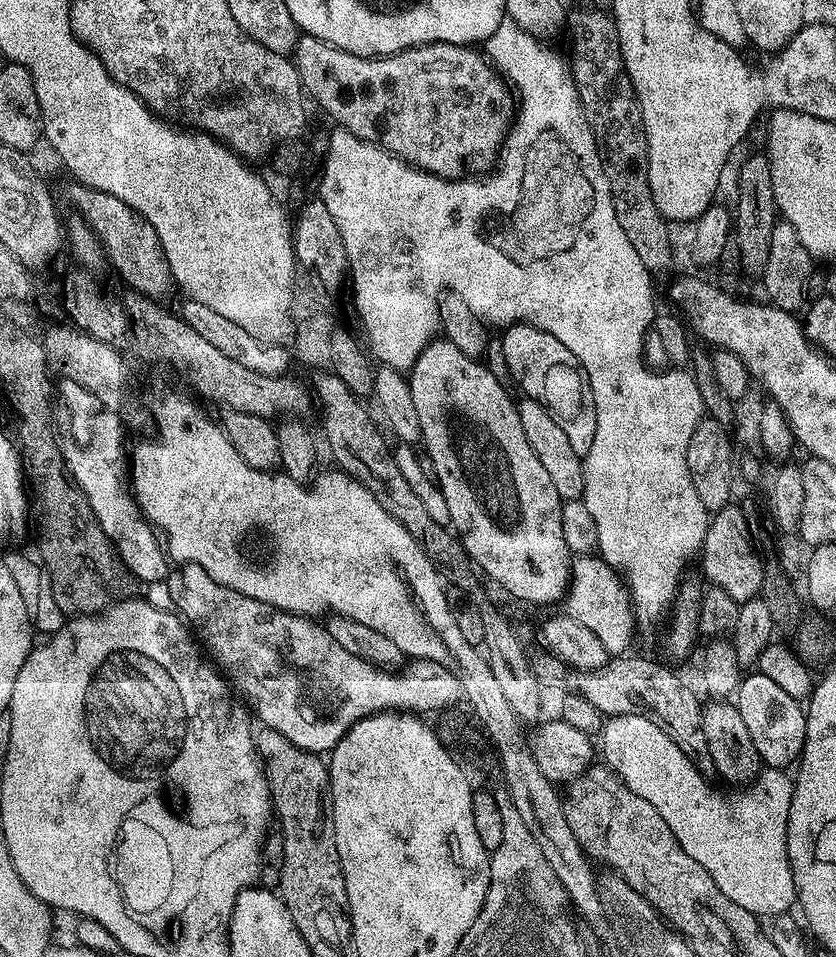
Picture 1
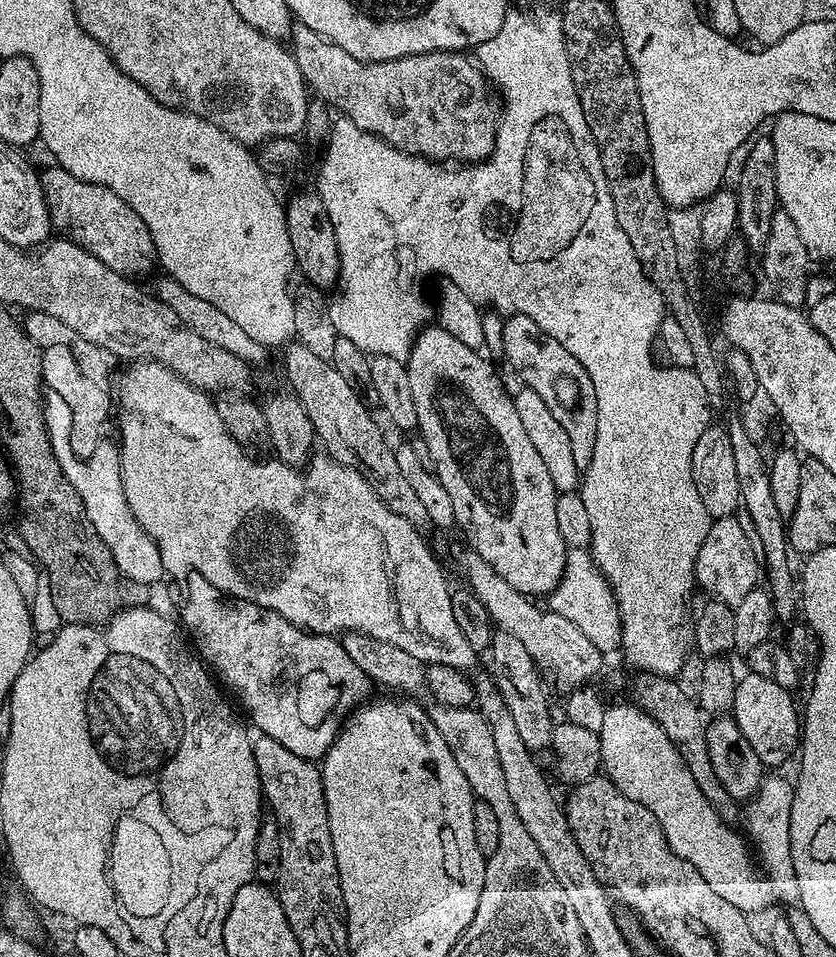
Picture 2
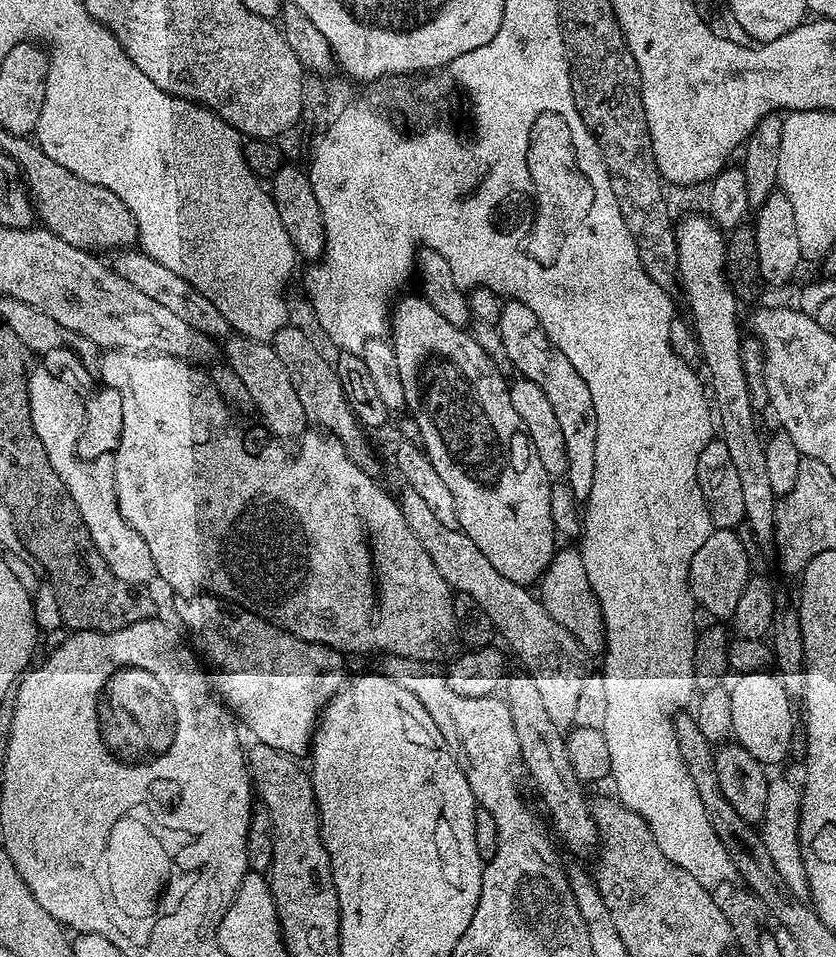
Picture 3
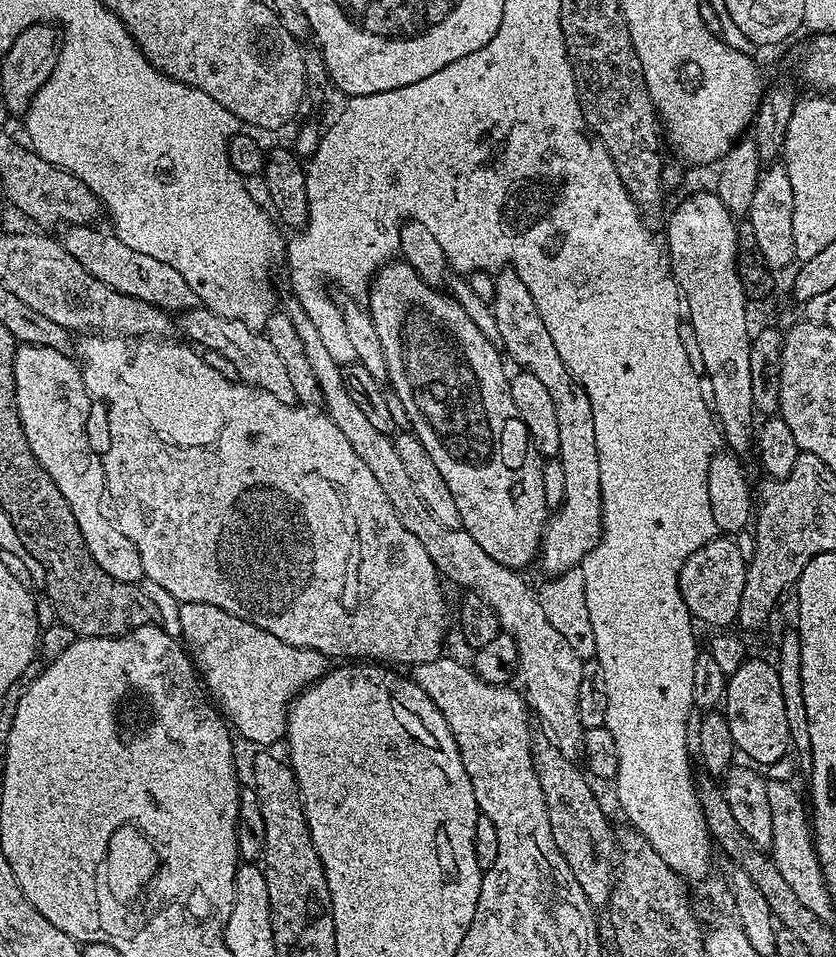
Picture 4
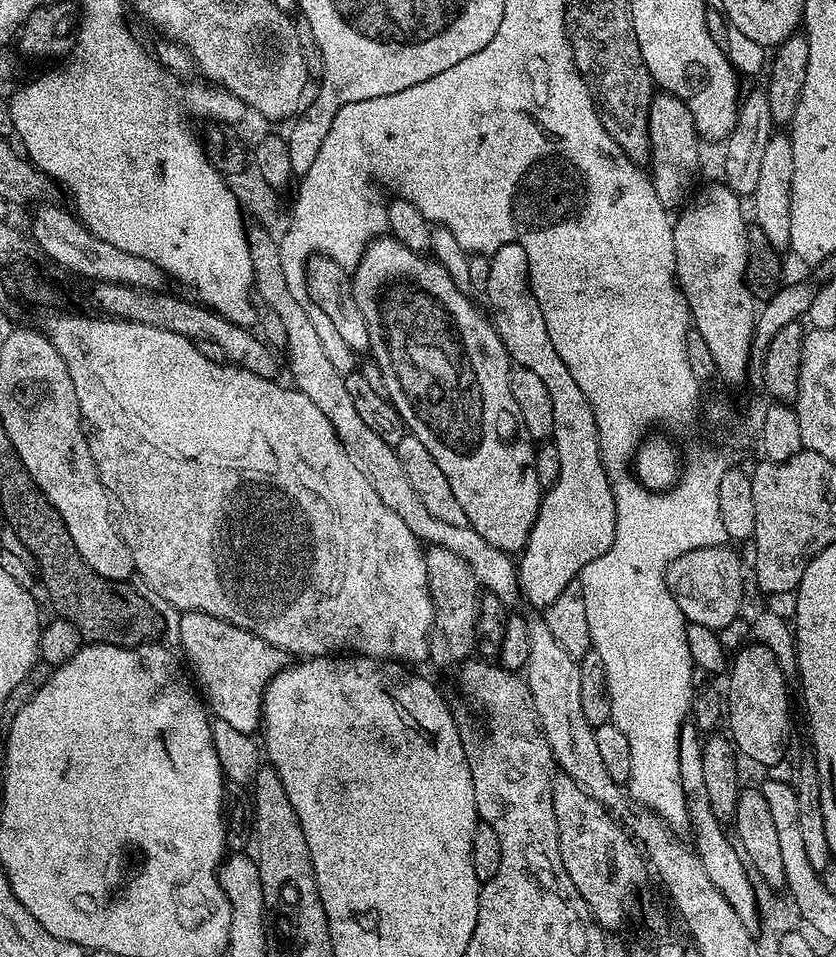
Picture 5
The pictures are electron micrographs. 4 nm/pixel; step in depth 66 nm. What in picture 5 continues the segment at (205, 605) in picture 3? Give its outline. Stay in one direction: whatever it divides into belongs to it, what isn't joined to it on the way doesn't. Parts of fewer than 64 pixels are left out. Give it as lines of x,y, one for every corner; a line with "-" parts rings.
180,612
179,617
180,624
174,630
175,635
180,635
179,651
182,656
184,651
183,659
186,664
188,659
187,667
190,672
192,667
191,675
211,715
222,722
230,722
234,730
255,733
255,728
257,731
262,724
264,689
286,666
286,653
258,638
258,634
222,618
201,612

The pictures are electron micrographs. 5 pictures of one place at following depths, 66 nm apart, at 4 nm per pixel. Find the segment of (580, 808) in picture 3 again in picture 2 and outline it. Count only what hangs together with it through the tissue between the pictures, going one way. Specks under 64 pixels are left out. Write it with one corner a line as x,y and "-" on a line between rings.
493,631
492,645
487,650
486,659
492,667
490,679
495,684
500,697
506,702
510,714
514,714
514,726
518,726
518,734
522,742
530,750
547,749
554,719
552,720
551,714
548,713
548,700
544,697
544,684
540,681
542,673
530,658
530,654
526,654
522,642
518,642
518,638
514,638
514,634
509,632

